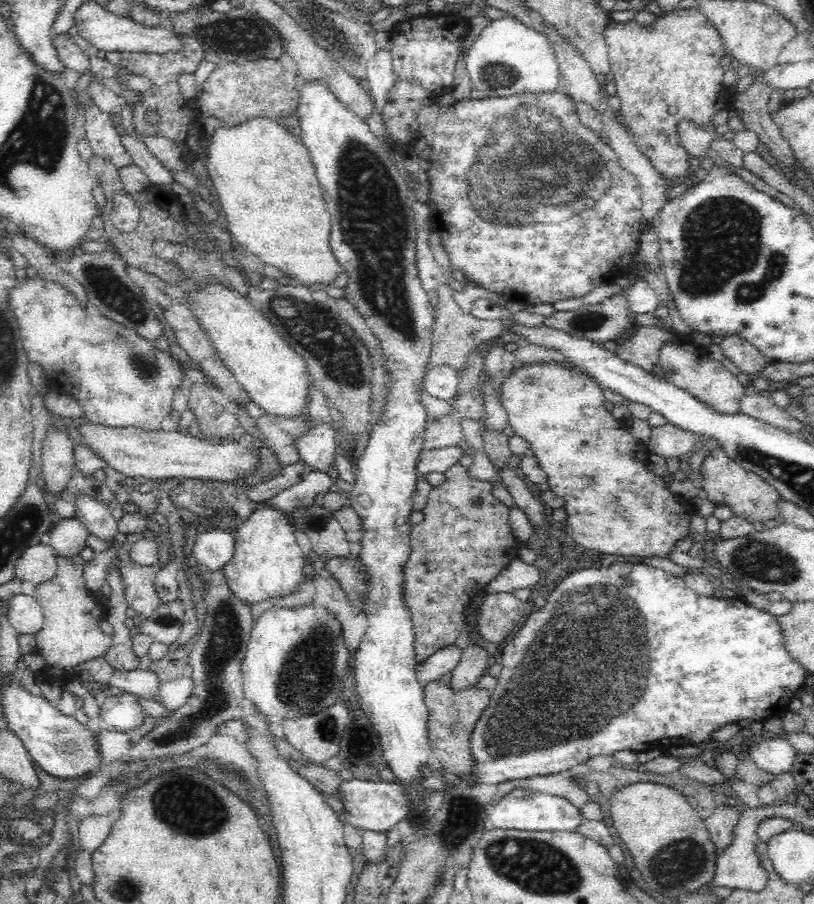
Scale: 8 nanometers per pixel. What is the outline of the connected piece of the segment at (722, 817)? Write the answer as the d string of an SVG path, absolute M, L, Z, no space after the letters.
M718 807L707 813L705 827L708 829L710 841L715 845L716 856L718 856L723 850L732 846L733 830L741 814L733 807Z

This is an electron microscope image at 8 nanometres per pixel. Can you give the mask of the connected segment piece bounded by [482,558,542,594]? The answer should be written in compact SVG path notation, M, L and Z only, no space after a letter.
M514 558L506 570L502 570L484 591L486 594L514 593L514 590L533 589L542 580L540 569Z

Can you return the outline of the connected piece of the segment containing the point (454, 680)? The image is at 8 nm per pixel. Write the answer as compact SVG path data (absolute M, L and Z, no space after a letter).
M469 644L460 653L460 660L450 676L450 685L453 686L454 692L466 692L467 688L472 688L471 684L484 674L486 662L490 657L486 649L476 644Z

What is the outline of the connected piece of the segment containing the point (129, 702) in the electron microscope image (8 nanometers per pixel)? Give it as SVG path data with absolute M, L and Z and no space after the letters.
M129 693L104 697L99 703L101 728L112 732L129 733L142 726L148 716L139 698Z

